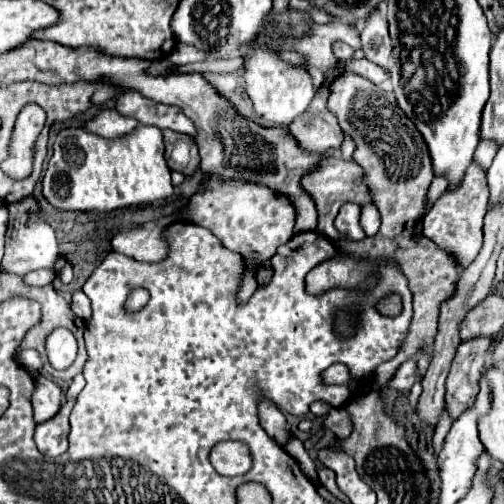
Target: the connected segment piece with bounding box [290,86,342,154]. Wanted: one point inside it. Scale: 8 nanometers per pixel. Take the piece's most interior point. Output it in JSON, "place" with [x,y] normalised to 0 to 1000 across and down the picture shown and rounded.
{"place":[629,258]}

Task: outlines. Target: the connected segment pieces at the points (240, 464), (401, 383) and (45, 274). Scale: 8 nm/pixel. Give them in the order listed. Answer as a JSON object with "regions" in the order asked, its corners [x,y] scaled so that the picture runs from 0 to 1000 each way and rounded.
{"regions":[[[[433,877],[417,901],[417,917],[440,944],[476,944],[488,940],[500,925],[492,885],[484,877]]],[[[810,714],[790,730],[786,746],[774,754],[774,770],[810,778],[817,770],[817,762],[829,754],[829,746],[833,742],[829,742],[829,730],[825,730],[825,714]]],[[[77,534],[63,540],[56,540],[48,548],[48,560],[52,563],[63,563],[63,567],[91,567],[99,563],[109,552],[109,540],[105,534]]]]}

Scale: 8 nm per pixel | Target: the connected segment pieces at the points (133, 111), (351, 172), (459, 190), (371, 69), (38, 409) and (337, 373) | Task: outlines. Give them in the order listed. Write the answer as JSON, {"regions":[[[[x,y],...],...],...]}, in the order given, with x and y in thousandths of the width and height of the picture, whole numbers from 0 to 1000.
{"regions":[[[[242,183],[230,198],[230,218],[246,230],[266,230],[282,246],[310,250],[317,258],[345,258],[373,266],[377,274],[389,274],[385,242],[377,242],[373,230],[361,226],[353,210],[329,210],[317,202],[306,202],[278,183]]],[[[679,313],[639,317],[627,341],[599,353],[599,369],[607,373],[607,381],[619,385],[619,397],[631,413],[631,452],[627,456],[635,464],[651,468],[651,474],[661,480],[679,470],[663,448],[663,435],[671,417],[675,417],[675,409],[687,405],[687,401],[706,401],[706,405],[718,405],[718,409],[738,401],[734,373],[722,365],[722,337],[706,321],[687,321]]],[[[937,321],[933,337],[925,337],[917,349],[917,361],[901,377],[885,373],[841,433],[841,468],[861,476],[885,500],[901,504],[917,532],[925,532],[956,492],[956,437],[968,413],[968,389],[964,337]]],[[[718,115],[718,119],[690,119],[690,123],[687,123],[687,139],[698,139],[698,143],[714,147],[714,151],[738,159],[742,167],[762,167],[762,163],[774,155],[770,143],[766,143],[758,131],[734,123],[734,119],[726,119],[726,115]]],[[[79,746],[71,774],[63,782],[63,810],[67,810],[67,833],[75,841],[107,829],[123,806],[123,774],[103,754]]],[[[659,722],[639,738],[637,748],[643,760],[687,762],[694,754],[690,730],[683,722]]]]}

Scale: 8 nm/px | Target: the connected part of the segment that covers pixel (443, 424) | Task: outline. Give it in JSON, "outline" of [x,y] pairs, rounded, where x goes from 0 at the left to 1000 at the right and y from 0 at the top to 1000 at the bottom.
{"outline":[[[883,804],[875,829],[863,849],[863,859],[857,871],[857,885],[861,889],[861,903],[869,907],[873,893],[877,891],[881,869],[893,853],[895,833],[889,819],[887,806]]]}

